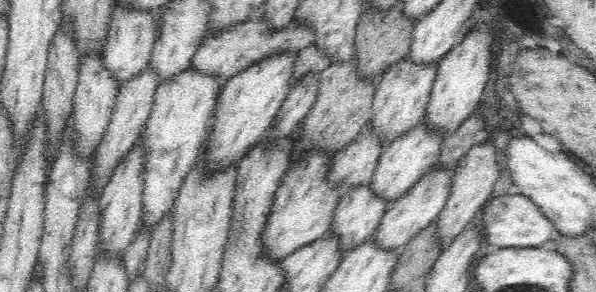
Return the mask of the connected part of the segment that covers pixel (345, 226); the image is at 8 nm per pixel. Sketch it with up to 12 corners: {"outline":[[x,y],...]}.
{"outline":[[370,185],[339,201],[328,233],[340,260],[372,238],[386,211]]}

